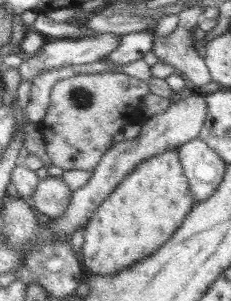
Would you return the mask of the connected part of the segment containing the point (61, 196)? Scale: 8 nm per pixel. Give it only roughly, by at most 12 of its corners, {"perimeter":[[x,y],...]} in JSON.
{"perimeter":[[61,177],[38,181],[31,202],[56,218],[67,210],[72,191]]}

